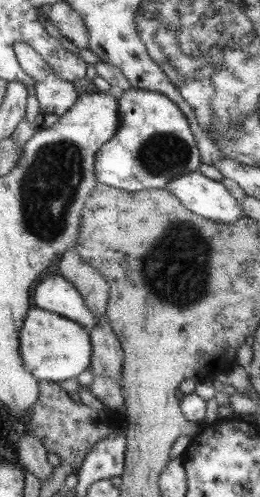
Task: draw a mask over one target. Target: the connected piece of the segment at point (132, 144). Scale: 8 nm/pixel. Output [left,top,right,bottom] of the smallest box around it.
[95,87,201,193]

